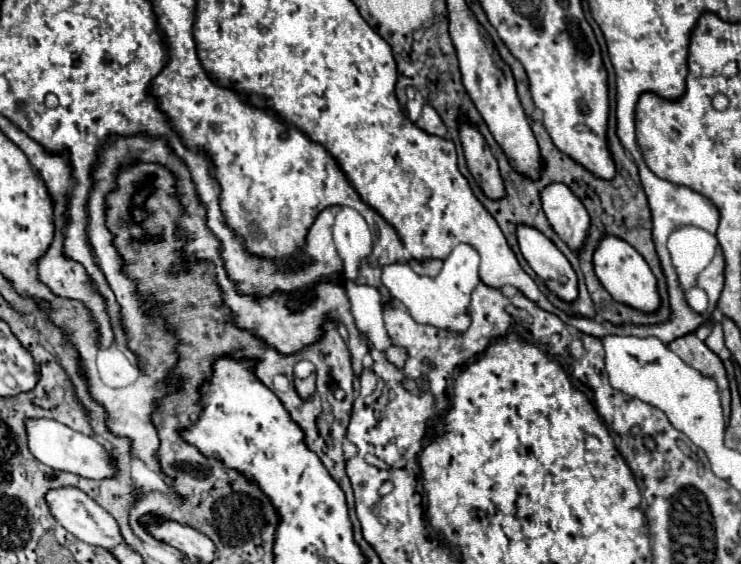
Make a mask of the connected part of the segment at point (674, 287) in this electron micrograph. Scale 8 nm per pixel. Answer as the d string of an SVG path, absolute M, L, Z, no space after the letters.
M618 121L618 137L624 145L624 149L634 157L636 165L638 165L638 171L640 171L640 179L642 179L642 185L646 187L646 195L648 195L648 203L650 203L650 209L652 209L652 235L654 235L654 245L656 245L656 251L658 251L658 257L662 261L662 269L664 269L664 275L666 275L666 283L668 283L668 293L670 293L670 307L680 307L680 299L686 301L686 293L684 289L680 287L678 283L678 275L676 275L676 269L672 265L672 259L670 259L670 253L666 249L666 241L670 237L670 233L678 227L686 227L686 225L692 225L692 227L700 227L708 233L714 233L718 229L718 209L712 205L710 199L706 199L704 195L688 189L688 187L682 187L682 185L674 185L670 181L664 181L660 177L654 177L652 171L646 171L646 163L638 151L638 143L636 143L636 127L634 127L636 121Z

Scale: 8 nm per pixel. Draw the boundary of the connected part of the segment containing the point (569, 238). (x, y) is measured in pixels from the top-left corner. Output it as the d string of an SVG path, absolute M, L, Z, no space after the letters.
M552 183L542 191L542 209L558 237L574 253L580 253L590 229L590 215L580 199L562 183Z

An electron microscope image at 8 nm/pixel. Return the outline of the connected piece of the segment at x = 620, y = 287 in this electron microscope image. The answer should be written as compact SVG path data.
M612 235L604 237L596 249L596 255L594 255L594 271L600 279L600 283L604 285L604 289L618 303L624 303L624 305L638 309L642 313L658 311L660 295L658 295L658 287L656 287L656 277L650 271L644 257L632 245L624 243L622 239L612 239Z

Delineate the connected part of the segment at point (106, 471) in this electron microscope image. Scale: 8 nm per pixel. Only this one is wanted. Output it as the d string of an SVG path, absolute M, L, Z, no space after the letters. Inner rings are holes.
M28 419L28 445L36 459L40 459L44 465L68 473L76 473L80 477L88 479L108 479L116 473L116 463L112 461L112 453L100 445L96 439L76 433L70 427L52 421L52 419Z

